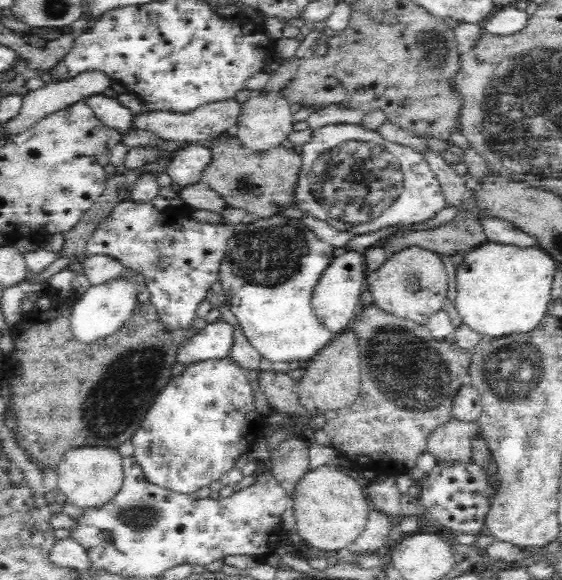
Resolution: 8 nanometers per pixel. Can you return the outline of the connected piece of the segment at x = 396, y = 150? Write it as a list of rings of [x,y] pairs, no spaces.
[[[360,124],[314,130],[310,141],[298,150],[302,167],[296,207],[338,230],[364,234],[388,226],[420,224],[445,207],[442,184],[424,154],[385,140]]]

